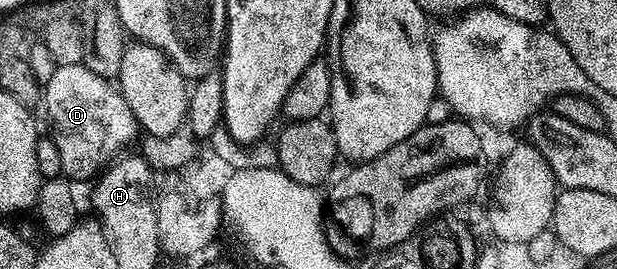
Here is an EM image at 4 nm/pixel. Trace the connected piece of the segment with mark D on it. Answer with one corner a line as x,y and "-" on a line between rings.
58,65
58,68
48,78
41,93
41,103
46,103
46,120
50,123
48,135
52,142
56,142
56,150
60,150
60,166
62,175
71,182
78,180
93,181
134,140
134,135
139,135
140,129
128,102
124,102
121,92
111,81
92,74
84,65
72,66

